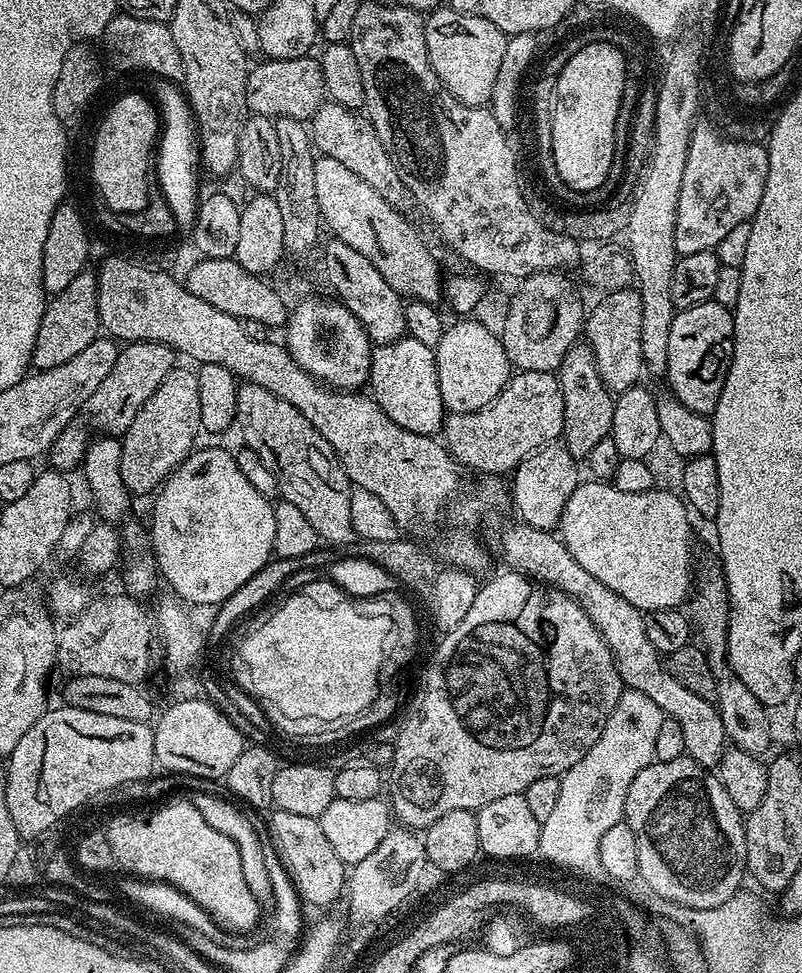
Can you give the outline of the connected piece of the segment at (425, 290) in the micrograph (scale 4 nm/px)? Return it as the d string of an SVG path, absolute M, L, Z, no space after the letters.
M316 156L314 166L314 191L318 194L320 219L335 239L354 246L358 254L374 262L374 270L394 286L402 298L420 300L423 304L439 305L442 300L442 275L430 249L424 245L416 228L378 190L362 182L358 174L346 170L342 162L334 162L329 156Z

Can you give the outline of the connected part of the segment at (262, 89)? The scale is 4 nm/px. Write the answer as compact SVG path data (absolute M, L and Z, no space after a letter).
M306 55L294 59L264 60L263 63L253 65L248 72L245 82L245 106L249 113L269 118L294 117L296 120L307 121L324 102L326 93L321 66L317 57Z

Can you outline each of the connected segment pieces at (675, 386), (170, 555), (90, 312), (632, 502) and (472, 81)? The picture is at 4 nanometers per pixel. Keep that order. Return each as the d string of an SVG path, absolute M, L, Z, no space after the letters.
M715 299L679 309L672 317L670 326L670 358L666 381L671 395L690 406L698 414L711 417L718 406L722 386L726 382L728 367L732 361L733 309L724 304L716 304Z
M197 447L164 481L156 498L150 523L152 552L163 583L165 580L185 605L221 605L273 559L273 501L250 486L242 470L238 470L238 462L231 451Z
M86 270L78 274L66 286L66 290L55 293L45 303L42 314L42 326L38 326L38 338L32 351L33 369L53 368L62 366L62 362L70 362L77 354L82 354L90 342L101 335L100 311L98 310L98 275L95 271Z
M588 478L577 484L574 494L570 494L570 498L566 498L566 504L562 510L562 518L558 525L560 540L566 546L566 550L570 550L570 554L574 554L574 562L578 562L578 566L584 567L589 574L594 574L594 578L598 578L598 582L603 582L605 586L610 586L610 590L614 590L614 594L622 594L622 598L626 598L626 602L630 602L630 606L640 609L643 613L657 612L658 610L666 610L667 608L679 609L681 607L680 603L683 600L685 603L689 599L690 593L694 588L694 568L692 572L692 524L688 521L690 509L687 503L675 491L673 492L663 492L660 486L653 486L649 492L626 494L626 490L618 490L610 482L601 482Z
M440 6L427 13L424 33L426 54L430 54L430 66L434 74L438 74L444 88L450 90L450 94L464 104L487 105L492 98L494 78L498 78L498 65L502 62L502 53L506 50L508 36L502 30L498 30L494 22L486 22L486 18L478 18L474 14L458 14L450 6Z

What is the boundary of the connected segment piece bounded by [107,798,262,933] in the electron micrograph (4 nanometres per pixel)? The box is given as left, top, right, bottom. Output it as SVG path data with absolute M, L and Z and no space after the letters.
M172 798L143 814L116 814L107 822L112 826L112 848L128 868L133 868L133 877L172 885L230 933L250 931L261 923L262 906L246 886L238 846L207 823L191 799Z

